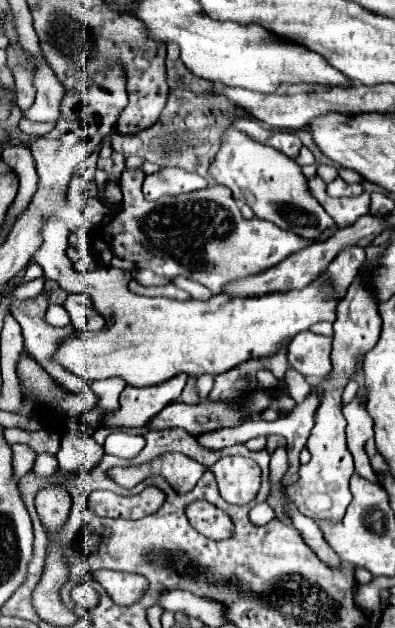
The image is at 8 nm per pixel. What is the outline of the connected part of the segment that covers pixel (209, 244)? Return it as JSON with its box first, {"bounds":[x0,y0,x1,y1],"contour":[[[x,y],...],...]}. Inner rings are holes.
{"bounds":[97,169,315,293],"contour":[[[127,169],[119,179],[123,199],[113,219],[103,227],[109,237],[107,247],[97,253],[105,265],[149,269],[163,277],[183,275],[219,293],[227,281],[269,269],[291,253],[315,243],[303,241],[271,221],[245,219],[227,187],[209,185],[179,197],[147,201],[141,193],[143,179],[143,169]]]}

